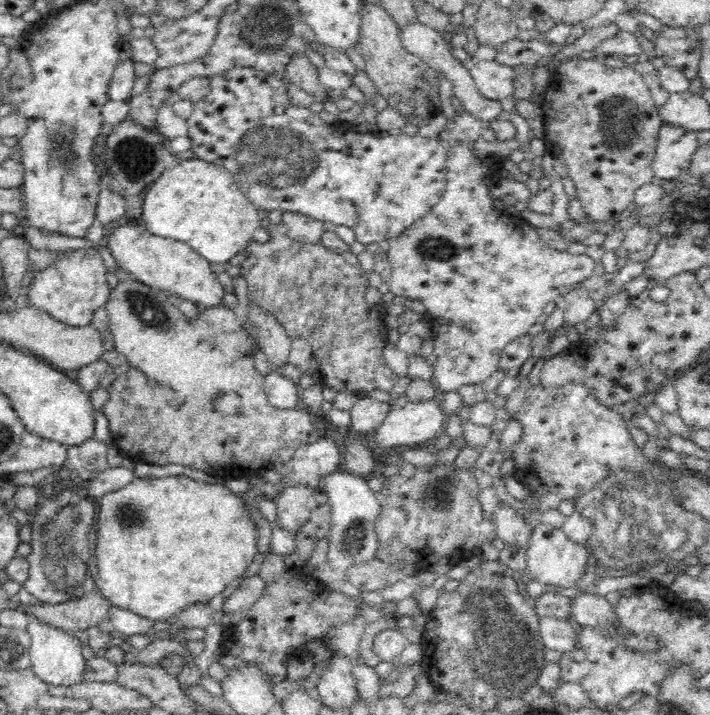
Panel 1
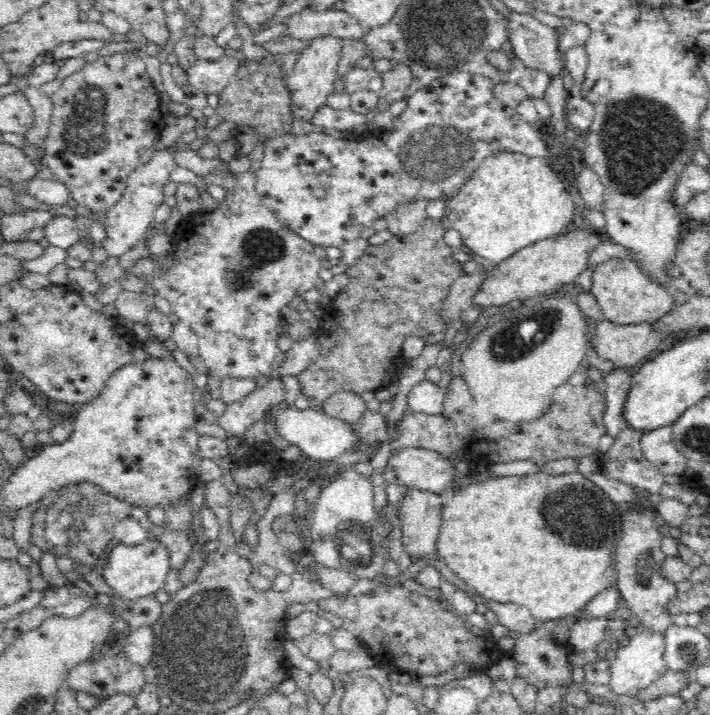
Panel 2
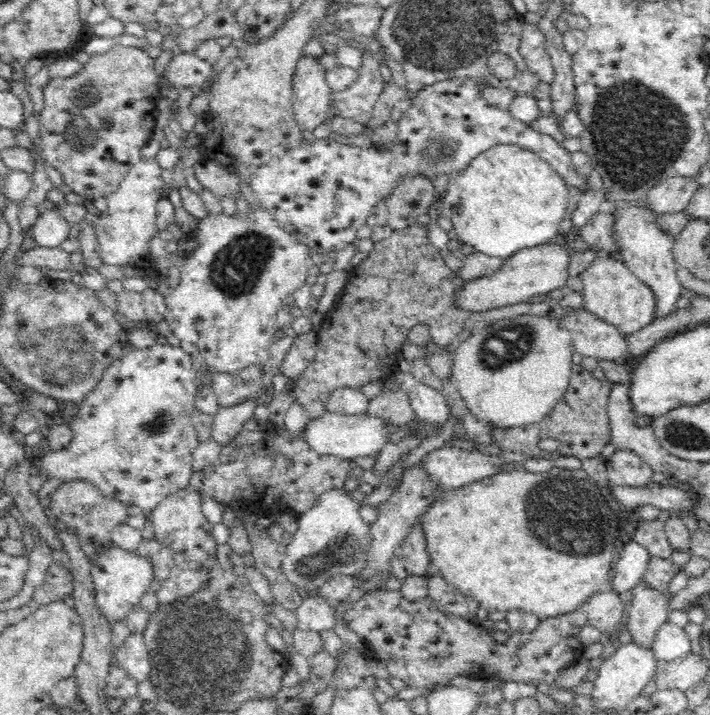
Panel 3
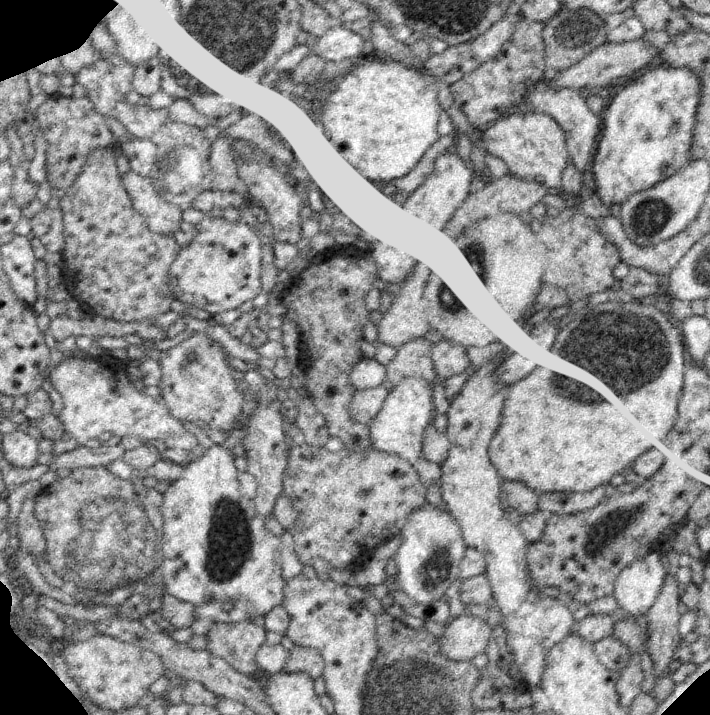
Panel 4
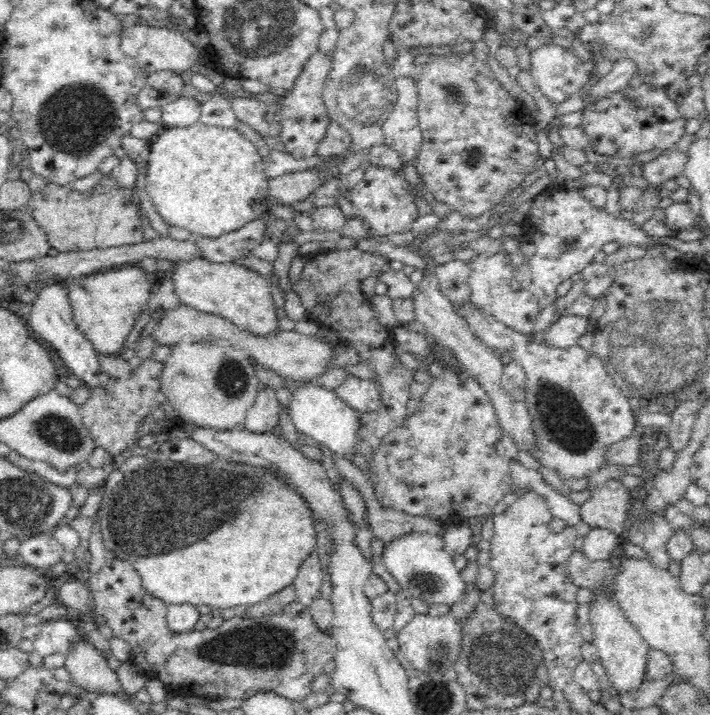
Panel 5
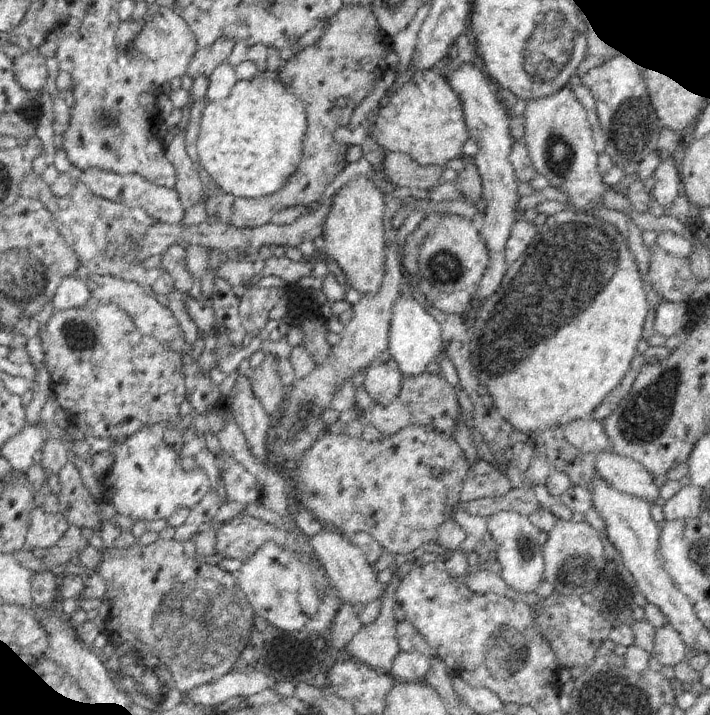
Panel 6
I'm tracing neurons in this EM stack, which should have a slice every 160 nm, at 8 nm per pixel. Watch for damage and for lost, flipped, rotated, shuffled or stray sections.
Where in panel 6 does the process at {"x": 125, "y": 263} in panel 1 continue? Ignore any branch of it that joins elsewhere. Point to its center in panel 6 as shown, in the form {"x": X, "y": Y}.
{"x": 352, "y": 233}

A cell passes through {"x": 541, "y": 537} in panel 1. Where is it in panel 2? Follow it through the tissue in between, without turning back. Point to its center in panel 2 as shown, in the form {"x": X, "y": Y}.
{"x": 132, "y": 572}

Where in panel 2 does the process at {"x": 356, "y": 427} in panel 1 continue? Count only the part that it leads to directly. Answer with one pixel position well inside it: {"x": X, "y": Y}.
{"x": 351, "y": 407}

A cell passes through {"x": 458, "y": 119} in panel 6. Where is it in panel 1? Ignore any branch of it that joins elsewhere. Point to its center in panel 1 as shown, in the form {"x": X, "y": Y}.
{"x": 71, "y": 290}

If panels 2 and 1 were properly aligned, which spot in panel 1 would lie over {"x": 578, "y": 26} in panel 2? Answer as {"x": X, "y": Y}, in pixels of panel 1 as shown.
{"x": 131, "y": 26}

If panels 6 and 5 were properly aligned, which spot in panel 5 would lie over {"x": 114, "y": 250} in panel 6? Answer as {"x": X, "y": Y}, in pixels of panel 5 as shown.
{"x": 369, "y": 94}

